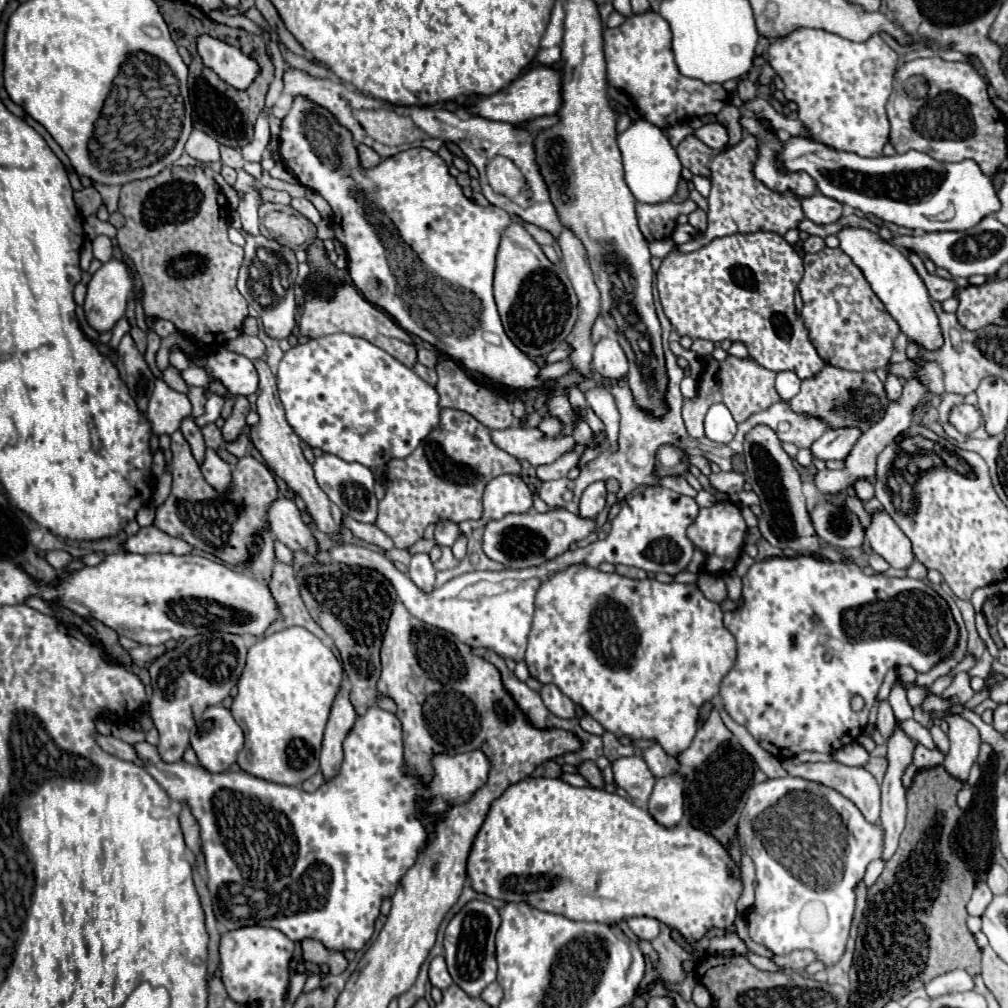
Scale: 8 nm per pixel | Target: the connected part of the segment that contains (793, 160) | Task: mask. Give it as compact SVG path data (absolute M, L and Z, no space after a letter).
M788 137L782 141L778 159L786 173L808 173L822 195L914 231L966 231L1000 209L994 175L980 171L972 159L944 163L920 151L868 159L856 153L836 151L806 137Z

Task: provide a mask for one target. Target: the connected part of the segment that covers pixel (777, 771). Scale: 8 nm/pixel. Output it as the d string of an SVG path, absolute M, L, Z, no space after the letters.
M720 709L720 715L722 715L722 719L724 719L724 725L734 733L734 737L740 739L740 743L744 745L744 749L754 757L754 761L758 763L758 767L760 767L768 777L786 777L786 775L788 775L788 771L782 767L781 760L770 755L768 751L764 751L742 725L736 725L736 723L728 717L728 713L724 713L724 709Z

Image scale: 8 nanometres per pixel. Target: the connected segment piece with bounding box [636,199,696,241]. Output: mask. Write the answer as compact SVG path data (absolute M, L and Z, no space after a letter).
M688 199L684 203L666 201L664 205L636 203L636 217L638 217L638 225L640 225L642 235L648 241L654 241L654 239L670 237L676 227L676 217L680 213L690 215L694 209L696 209L696 203L692 199Z

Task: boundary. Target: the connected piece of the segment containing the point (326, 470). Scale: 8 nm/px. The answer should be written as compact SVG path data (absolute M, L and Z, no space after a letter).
M324 453L324 455L316 457L312 467L314 467L316 481L318 481L320 489L330 497L332 503L336 503L344 511L344 515L348 515L356 521L364 521L364 523L374 523L376 521L378 499L374 495L374 475L368 467L364 467L360 463L342 461L340 457L330 455L330 453Z

